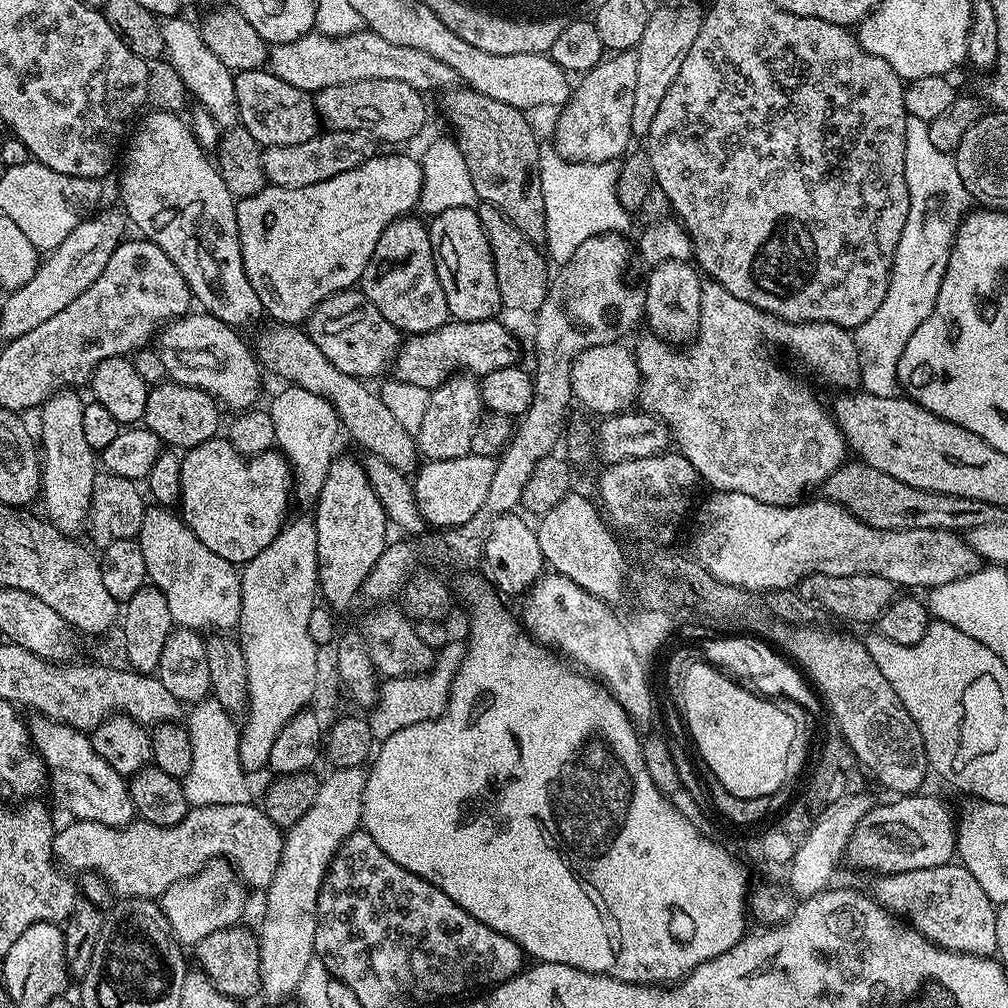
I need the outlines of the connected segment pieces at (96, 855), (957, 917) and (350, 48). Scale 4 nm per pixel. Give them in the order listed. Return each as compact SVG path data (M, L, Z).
M255 803L235 804L234 806L202 806L189 807L186 818L174 826L154 826L145 820L137 819L124 828L102 826L102 822L86 822L73 819L64 829L57 831L52 837L53 857L65 869L73 868L76 874L99 874L105 884L117 897L131 898L146 896L159 898L163 892L170 890L180 880L188 880L195 872L200 872L211 860L221 858L228 861L236 869L241 881L249 889L267 890L284 849L282 830L264 813L263 807Z
M949 862L926 870L877 875L871 895L886 911L900 917L911 927L952 952L991 957L996 952L996 909L992 899L978 886L978 878L959 862Z
M319 30L307 32L302 38L294 38L294 42L271 45L266 64L282 82L290 82L290 86L309 94L362 79L406 82L423 94L428 94L431 88L447 90L458 84L458 77L446 62L430 58L424 50L394 46L394 42L386 42L386 38L367 30L341 37L324 36Z

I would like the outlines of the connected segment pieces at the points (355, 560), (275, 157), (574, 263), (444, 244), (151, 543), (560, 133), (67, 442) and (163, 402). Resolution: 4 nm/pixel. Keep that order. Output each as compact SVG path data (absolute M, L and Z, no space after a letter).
M337 455L333 460L330 470L326 474L326 482L322 482L322 490L315 497L316 516L316 578L318 592L323 603L333 610L348 607L361 595L366 578L370 570L374 570L374 562L382 558L385 548L390 543L388 528L390 521L382 502L378 500L378 494L374 492L374 486L370 484L370 478L366 478L366 470L359 459L352 456Z
M321 131L310 142L298 142L298 146L270 146L262 151L262 170L264 179L269 185L277 188L297 188L298 186L314 186L314 182L326 182L326 178L335 178L338 174L346 174L346 170L354 170L362 162L371 160L377 155L377 141L362 131Z
M621 233L588 238L551 277L546 298L534 316L537 354L532 402L496 465L490 494L478 510L477 521L491 522L503 512L521 507L522 490L526 490L526 481L530 479L530 474L534 474L534 466L557 451L556 443L559 440L561 443L565 433L564 415L568 412L568 403L574 400L571 362L579 357L582 350L619 341L627 330L627 324L620 322L618 316L620 307L628 300L623 277L630 264L630 248L624 239Z
M476 208L442 210L441 213L431 217L428 233L432 243L432 257L436 259L438 282L442 282L442 290L446 294L449 317L462 322L482 322L493 319L497 315L496 311L501 311L502 308L498 294L498 274L494 270L490 242L486 238L486 230L480 221L479 211Z
M149 507L138 539L142 558L146 558L148 580L151 587L166 594L166 606L170 606L173 625L197 630L232 630L239 625L242 590L237 565L226 562L226 558L218 558L210 546L202 546L175 511Z
M629 50L626 52L617 52L609 55L607 58L601 60L600 65L596 68L590 69L588 72L583 73L579 77L580 85L577 83L572 89L572 95L568 97L568 100L559 109L558 115L560 117L556 120L556 129L553 130L552 136L556 139L556 148L554 148L555 155L561 156L563 160L570 160L573 162L587 162L589 164L597 164L603 160L610 160L613 162L619 161L621 157L629 151L630 145L628 143L634 140L632 134L632 119L634 118L634 86L638 82L638 54L635 50Z
M56 390L40 405L40 440L44 443L44 468L40 472L42 501L48 523L53 524L64 536L75 537L76 532L85 531L88 514L92 510L92 487L98 475L98 456L90 446L86 446L86 437L82 431L82 410L85 401L80 400L76 390Z
M165 382L149 387L142 424L160 439L161 445L172 450L187 450L207 440L217 439L219 432L216 431L222 428L220 412L221 405L210 394L194 386Z

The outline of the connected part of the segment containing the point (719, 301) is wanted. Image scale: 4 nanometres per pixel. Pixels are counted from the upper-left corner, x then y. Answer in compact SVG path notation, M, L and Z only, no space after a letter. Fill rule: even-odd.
M704 282L700 285L700 326L694 339L687 345L685 352L675 352L675 347L669 346L665 341L651 335L645 334L637 344L634 344L634 355L636 365L640 371L640 388L638 395L638 404L643 411L656 419L664 421L667 426L671 439L678 445L678 451L681 456L685 456L694 466L694 470L700 475L701 481L705 485L709 484L712 490L716 492L737 492L738 494L750 494L750 498L758 498L758 502L767 504L783 504L791 506L801 499L800 496L807 488L823 485L825 480L834 474L841 464L845 463L846 445L844 436L840 432L840 425L832 416L812 397L812 392L808 388L803 388L796 380L791 380L774 361L768 357L768 352L764 349L764 340L768 344L781 344L784 348L796 348L796 356L808 368L813 368L816 372L821 372L830 383L840 390L852 390L860 384L860 363L858 362L858 346L856 337L851 331L834 322L802 322L801 324L792 324L788 320L779 320L761 308L755 308L750 302L744 302L742 298L736 298L730 294L721 284L715 282Z

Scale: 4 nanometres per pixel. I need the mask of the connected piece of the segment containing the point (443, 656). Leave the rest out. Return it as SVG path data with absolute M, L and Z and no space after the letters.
M449 639L448 645L436 652L436 660L426 672L419 676L393 676L383 681L376 697L376 703L367 715L367 722L372 731L373 741L382 742L390 738L390 734L398 734L398 730L406 730L408 726L418 726L420 722L438 718L446 710L452 683L457 670L464 661L465 645Z

